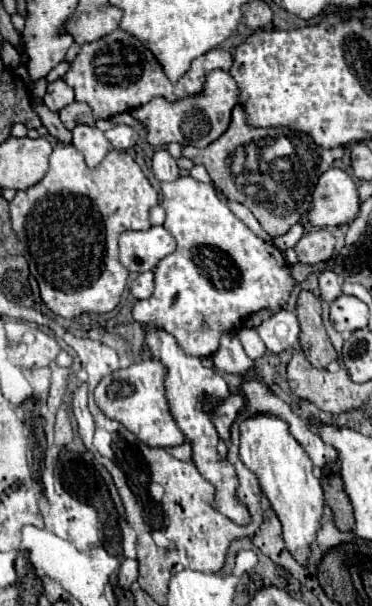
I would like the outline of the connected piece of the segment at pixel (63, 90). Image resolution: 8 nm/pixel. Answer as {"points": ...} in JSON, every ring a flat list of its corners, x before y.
{"points":[[59,78,59,80,55,80,55,82,51,82,47,86,43,102,45,102,45,106,49,110,59,112,61,108,65,108,65,106,69,106,73,102,73,88,69,88,63,78]]}

